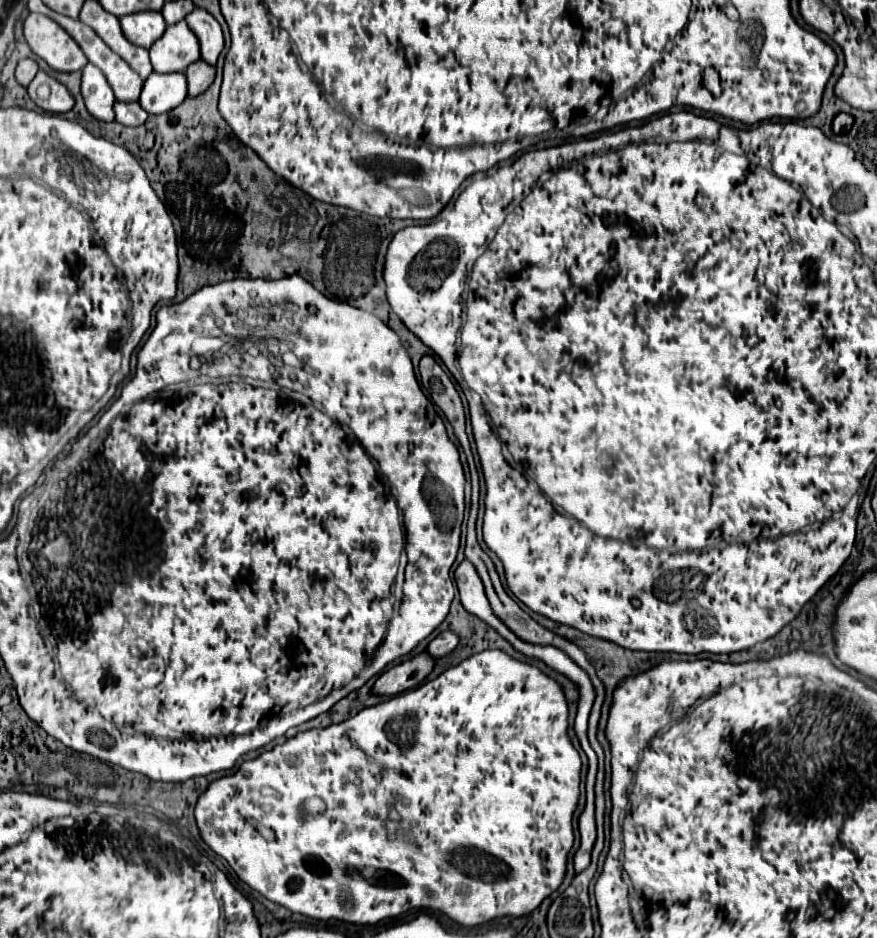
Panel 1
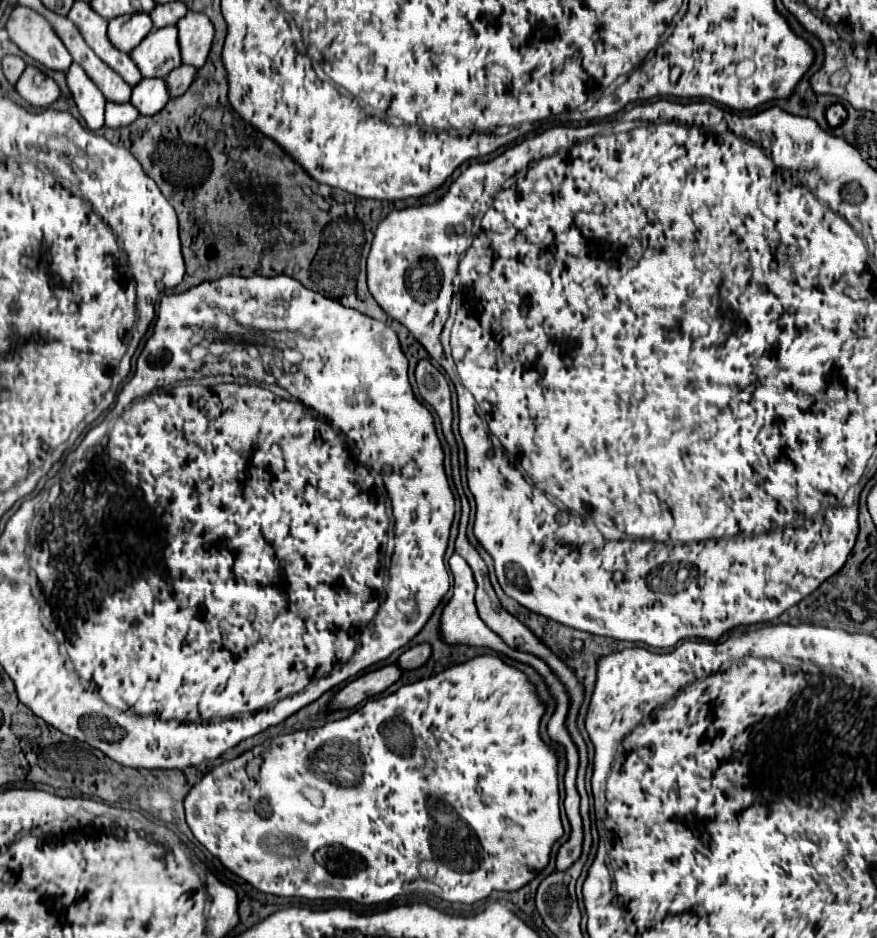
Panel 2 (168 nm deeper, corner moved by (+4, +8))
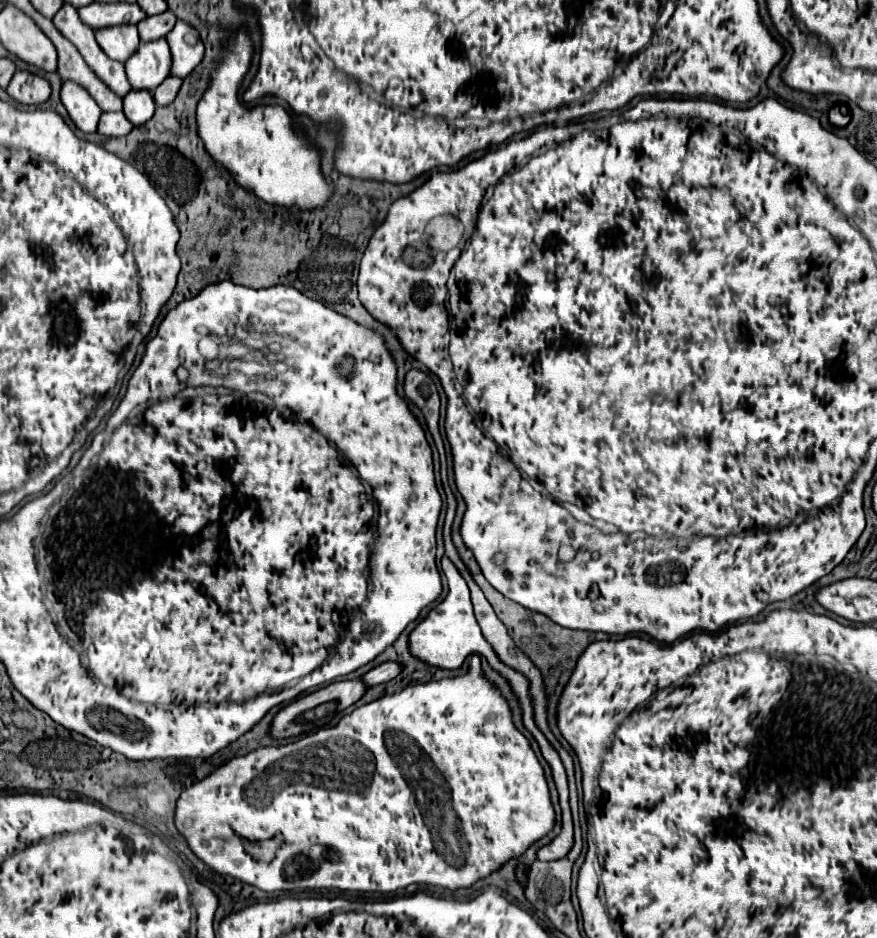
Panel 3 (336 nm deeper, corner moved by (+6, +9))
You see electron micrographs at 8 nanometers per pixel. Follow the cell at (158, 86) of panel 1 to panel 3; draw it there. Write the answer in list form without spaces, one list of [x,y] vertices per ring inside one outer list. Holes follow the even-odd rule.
[[[130,91],[124,97],[124,115],[134,127],[144,125],[144,121],[152,119],[154,109],[156,109],[156,103],[150,91]]]

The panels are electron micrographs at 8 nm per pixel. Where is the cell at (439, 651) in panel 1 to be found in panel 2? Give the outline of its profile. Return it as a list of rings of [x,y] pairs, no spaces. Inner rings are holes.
[[[418,644],[418,646],[412,646],[410,650],[406,650],[400,658],[398,658],[398,666],[402,670],[412,670],[412,668],[420,668],[432,654],[432,648],[430,644]]]

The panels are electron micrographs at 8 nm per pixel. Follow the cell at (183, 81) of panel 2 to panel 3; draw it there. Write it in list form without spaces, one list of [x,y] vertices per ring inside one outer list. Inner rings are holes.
[[[168,77],[168,79],[164,79],[164,83],[152,93],[154,99],[156,99],[156,105],[160,105],[160,107],[170,105],[170,101],[176,97],[180,85],[182,85],[182,79],[178,79],[178,77]]]

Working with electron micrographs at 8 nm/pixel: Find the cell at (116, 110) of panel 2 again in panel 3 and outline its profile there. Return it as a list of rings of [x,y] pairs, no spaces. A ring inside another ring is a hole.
[[[122,111],[102,113],[100,123],[98,123],[98,133],[104,137],[124,137],[132,129],[134,129],[134,125],[124,117]]]

